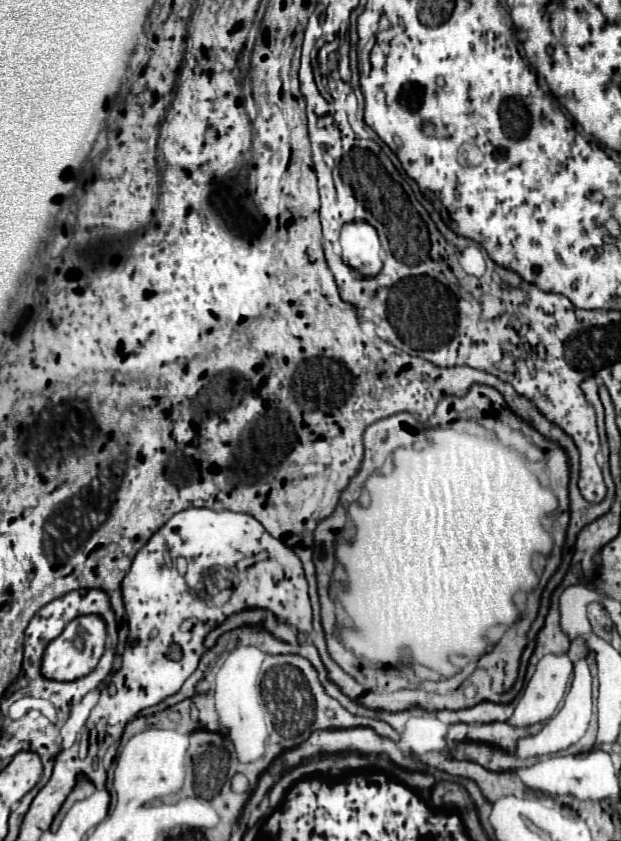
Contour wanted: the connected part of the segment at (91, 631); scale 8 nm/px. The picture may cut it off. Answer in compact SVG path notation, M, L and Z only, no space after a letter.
M84 614L84 616L74 618L64 628L64 632L48 644L44 658L42 658L42 674L50 680L60 680L60 682L70 682L70 680L90 674L96 668L100 656L104 654L106 636L108 636L106 622L102 622L98 614Z

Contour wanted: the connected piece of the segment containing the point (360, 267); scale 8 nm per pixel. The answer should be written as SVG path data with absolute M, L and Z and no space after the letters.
M350 222L340 234L342 262L352 270L358 270L364 278L374 278L382 270L380 240L376 230L366 222Z

